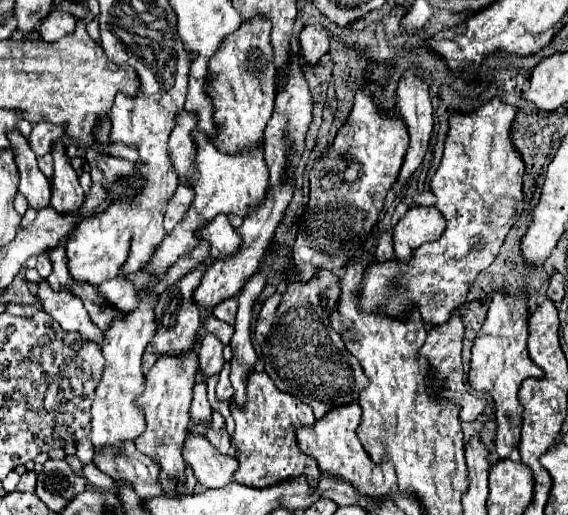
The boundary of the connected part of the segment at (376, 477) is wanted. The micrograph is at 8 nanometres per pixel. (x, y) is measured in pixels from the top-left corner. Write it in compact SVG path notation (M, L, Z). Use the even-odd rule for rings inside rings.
M348 403L348 405L340 405L330 409L322 419L318 419L312 427L304 425L296 429L296 437L298 437L298 445L302 447L304 453L312 455L318 461L318 467L324 473L332 473L340 479L346 479L348 483L354 485L354 489L360 495L368 495L368 497L390 497L396 489L396 473L394 473L394 465L388 461L382 463L374 463L370 459L370 455L366 453L366 449L362 447L360 439L356 437L356 427L360 421L360 407L358 403Z

